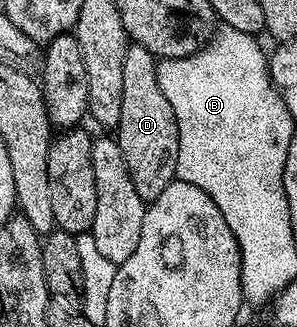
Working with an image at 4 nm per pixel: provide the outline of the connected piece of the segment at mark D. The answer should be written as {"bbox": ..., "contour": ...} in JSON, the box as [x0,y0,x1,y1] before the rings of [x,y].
{"bbox":[116,43,180,203],"contour":[[[130,43],[124,55],[124,100],[120,102],[120,123],[116,130],[116,140],[124,163],[128,167],[128,175],[132,175],[132,187],[136,187],[136,195],[147,203],[156,199],[156,195],[164,192],[164,187],[172,183],[178,176],[178,152],[180,151],[180,135],[176,115],[172,111],[172,103],[164,99],[164,91],[160,91],[158,82],[158,61],[154,54],[144,47]]]}

